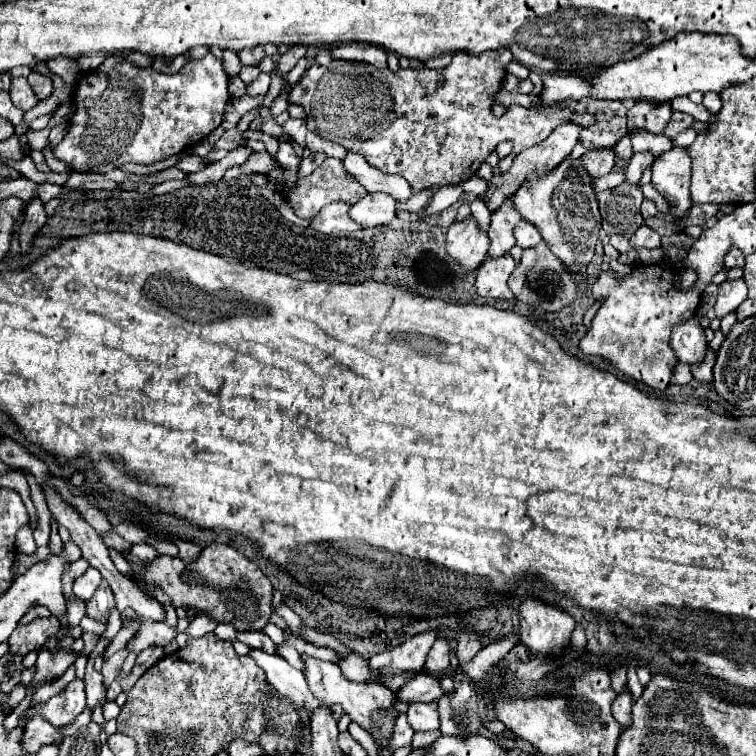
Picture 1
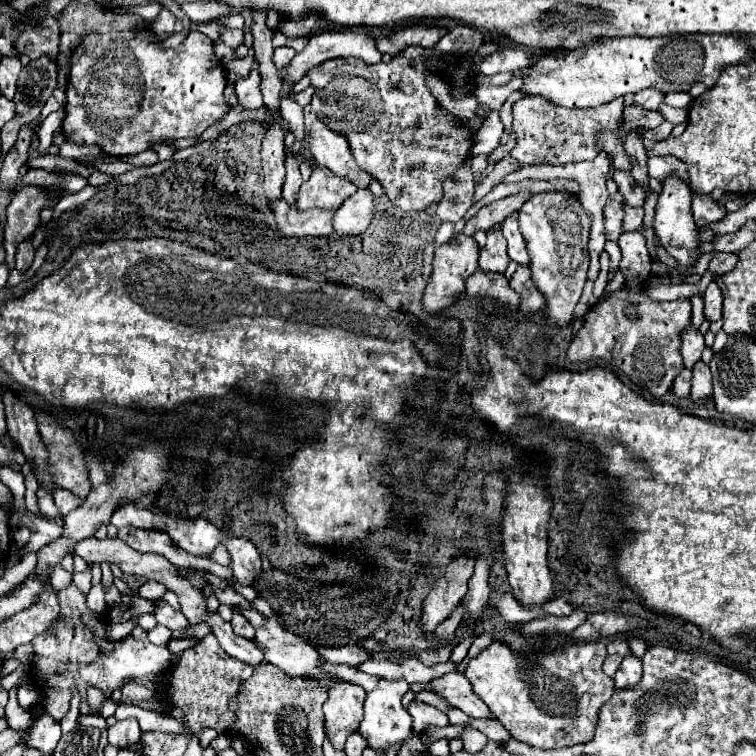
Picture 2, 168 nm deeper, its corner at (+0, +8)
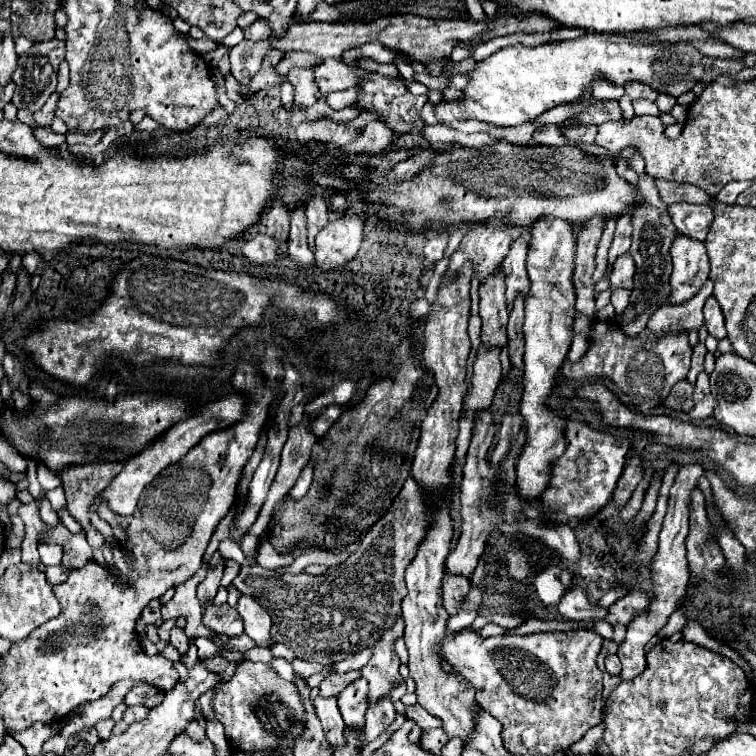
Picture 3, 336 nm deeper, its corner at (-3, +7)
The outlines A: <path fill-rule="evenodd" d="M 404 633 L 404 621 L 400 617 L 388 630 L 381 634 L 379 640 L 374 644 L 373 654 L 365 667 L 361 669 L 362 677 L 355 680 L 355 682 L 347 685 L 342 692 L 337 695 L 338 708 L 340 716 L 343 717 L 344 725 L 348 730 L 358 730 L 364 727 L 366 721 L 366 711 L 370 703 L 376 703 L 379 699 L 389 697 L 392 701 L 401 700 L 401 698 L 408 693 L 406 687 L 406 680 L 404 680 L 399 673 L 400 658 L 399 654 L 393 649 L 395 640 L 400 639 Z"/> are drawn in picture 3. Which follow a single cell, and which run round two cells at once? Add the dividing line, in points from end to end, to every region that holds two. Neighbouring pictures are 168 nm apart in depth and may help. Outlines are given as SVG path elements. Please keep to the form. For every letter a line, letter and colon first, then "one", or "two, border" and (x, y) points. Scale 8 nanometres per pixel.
A: two, border (362, 676), (368, 684), (367, 695), (370, 702)

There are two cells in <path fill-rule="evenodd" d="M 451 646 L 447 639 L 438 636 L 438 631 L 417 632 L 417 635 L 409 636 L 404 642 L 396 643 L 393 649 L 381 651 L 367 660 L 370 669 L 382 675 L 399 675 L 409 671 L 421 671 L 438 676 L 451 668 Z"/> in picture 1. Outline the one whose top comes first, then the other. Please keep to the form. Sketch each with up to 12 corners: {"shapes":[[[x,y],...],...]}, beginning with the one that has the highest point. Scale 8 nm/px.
{"shapes":[[[438,631],[417,632],[367,662],[384,676],[424,670]],[[436,638],[424,671],[438,676],[452,666],[447,639]]]}

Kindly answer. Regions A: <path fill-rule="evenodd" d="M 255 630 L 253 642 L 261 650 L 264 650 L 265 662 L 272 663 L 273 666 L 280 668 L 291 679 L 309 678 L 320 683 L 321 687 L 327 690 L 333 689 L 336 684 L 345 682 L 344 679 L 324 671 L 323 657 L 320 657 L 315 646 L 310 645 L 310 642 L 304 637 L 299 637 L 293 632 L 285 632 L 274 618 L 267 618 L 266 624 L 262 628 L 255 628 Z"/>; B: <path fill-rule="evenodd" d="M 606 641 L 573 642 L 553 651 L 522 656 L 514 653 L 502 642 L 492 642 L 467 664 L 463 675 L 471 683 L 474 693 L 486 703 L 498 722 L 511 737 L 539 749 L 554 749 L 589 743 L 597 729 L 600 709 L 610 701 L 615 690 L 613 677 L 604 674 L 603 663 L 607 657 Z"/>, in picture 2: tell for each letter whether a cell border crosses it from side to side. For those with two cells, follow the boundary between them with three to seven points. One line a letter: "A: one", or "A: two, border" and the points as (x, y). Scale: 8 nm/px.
A: one
B: one

